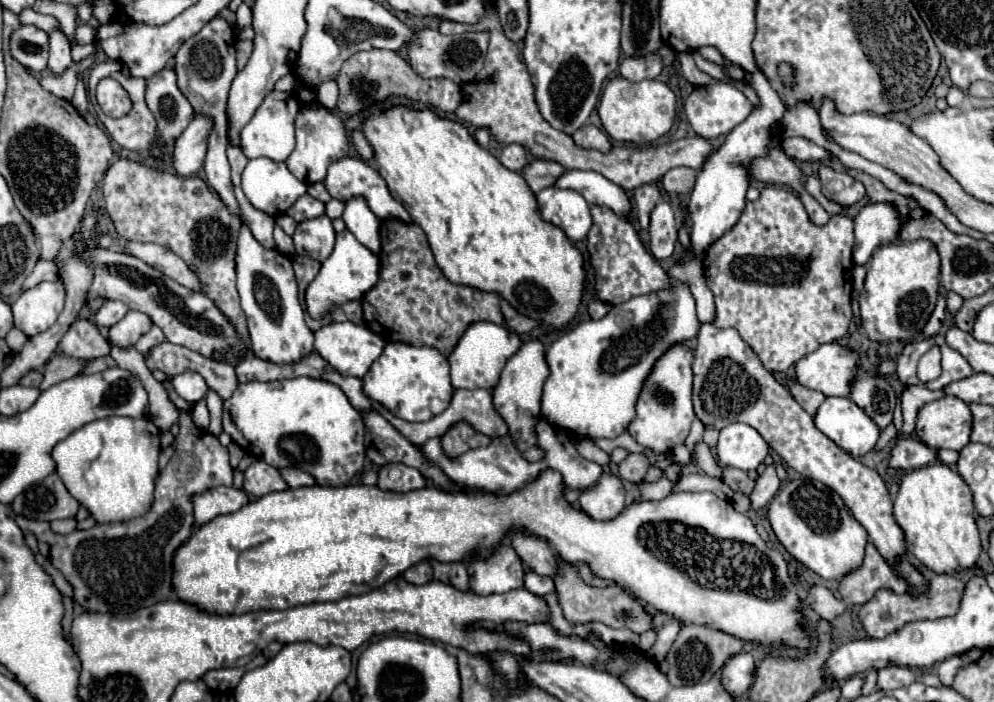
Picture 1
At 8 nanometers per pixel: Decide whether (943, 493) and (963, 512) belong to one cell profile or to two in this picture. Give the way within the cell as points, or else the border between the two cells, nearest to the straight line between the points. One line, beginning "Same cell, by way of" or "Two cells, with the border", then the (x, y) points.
Same cell, by way of (949, 507)

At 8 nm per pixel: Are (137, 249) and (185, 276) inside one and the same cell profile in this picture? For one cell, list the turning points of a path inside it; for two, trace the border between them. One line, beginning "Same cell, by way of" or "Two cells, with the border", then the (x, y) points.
Same cell, by way of (162, 260)

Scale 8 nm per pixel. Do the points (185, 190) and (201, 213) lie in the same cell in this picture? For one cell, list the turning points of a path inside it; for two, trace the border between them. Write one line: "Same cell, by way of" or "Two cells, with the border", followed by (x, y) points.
Same cell, by way of (192, 206)

